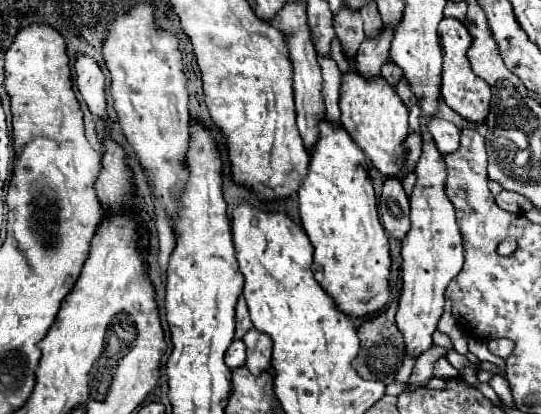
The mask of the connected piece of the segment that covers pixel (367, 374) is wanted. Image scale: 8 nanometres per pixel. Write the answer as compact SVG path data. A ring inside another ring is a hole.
M397 302L389 304L385 312L381 312L379 316L365 320L359 328L359 340L361 340L361 348L357 358L353 360L353 368L359 372L361 378L365 380L379 380L383 384L393 382L397 370L403 364L403 356L405 356L405 346L403 346L403 336L395 326L395 310L397 310Z

